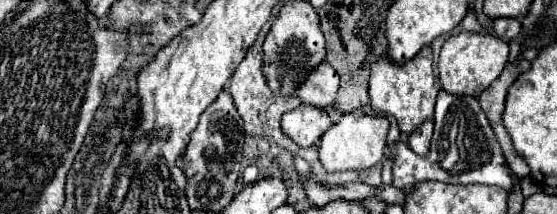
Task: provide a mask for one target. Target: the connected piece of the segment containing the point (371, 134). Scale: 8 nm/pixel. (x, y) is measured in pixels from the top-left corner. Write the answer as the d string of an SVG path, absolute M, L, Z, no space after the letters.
M344 113L338 123L334 123L320 139L318 157L328 173L336 171L364 171L382 161L386 153L386 135L388 135L386 117L370 117L366 113Z

